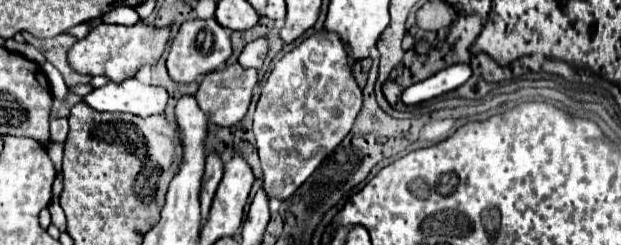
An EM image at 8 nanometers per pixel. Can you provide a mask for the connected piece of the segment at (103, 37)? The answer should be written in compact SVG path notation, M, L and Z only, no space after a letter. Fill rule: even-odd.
M142 20L134 26L118 26L118 24L100 24L90 34L68 50L68 64L74 72L84 72L90 76L108 76L112 82L122 82L138 72L140 66L154 64L168 40L168 30L150 30Z

